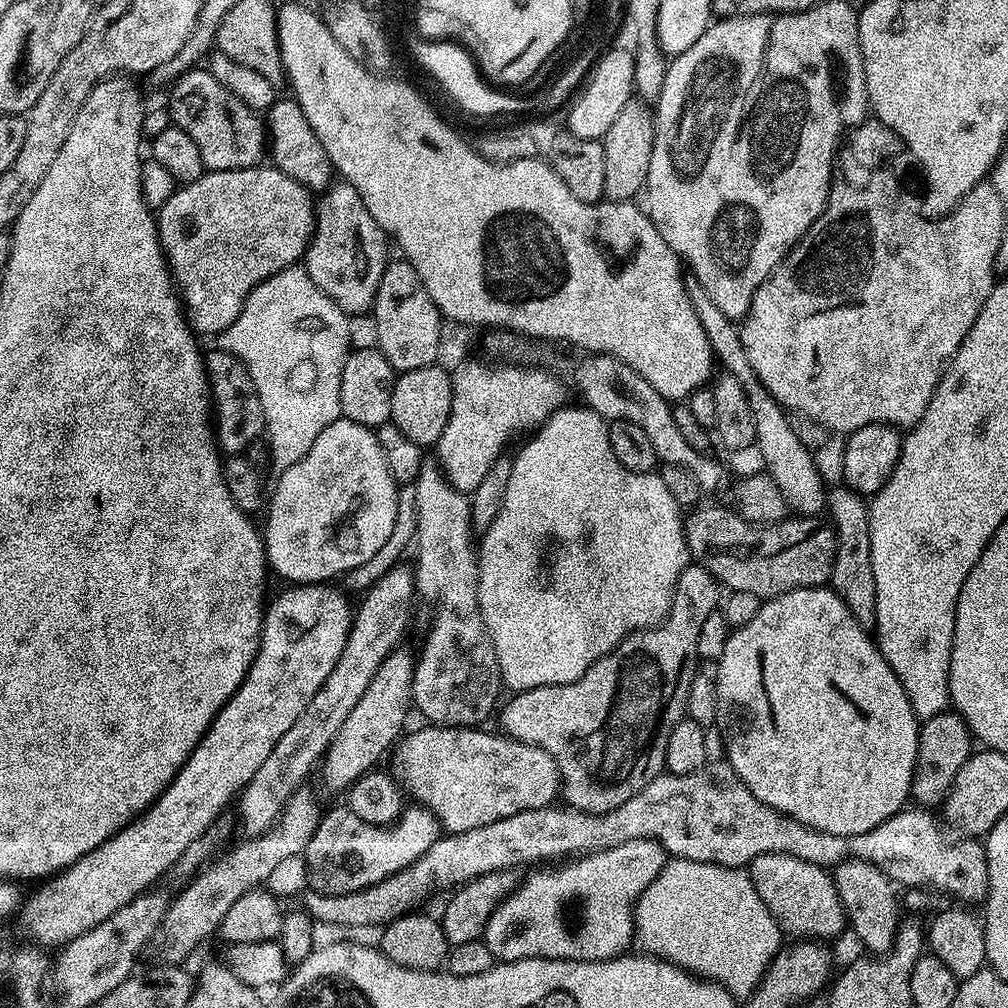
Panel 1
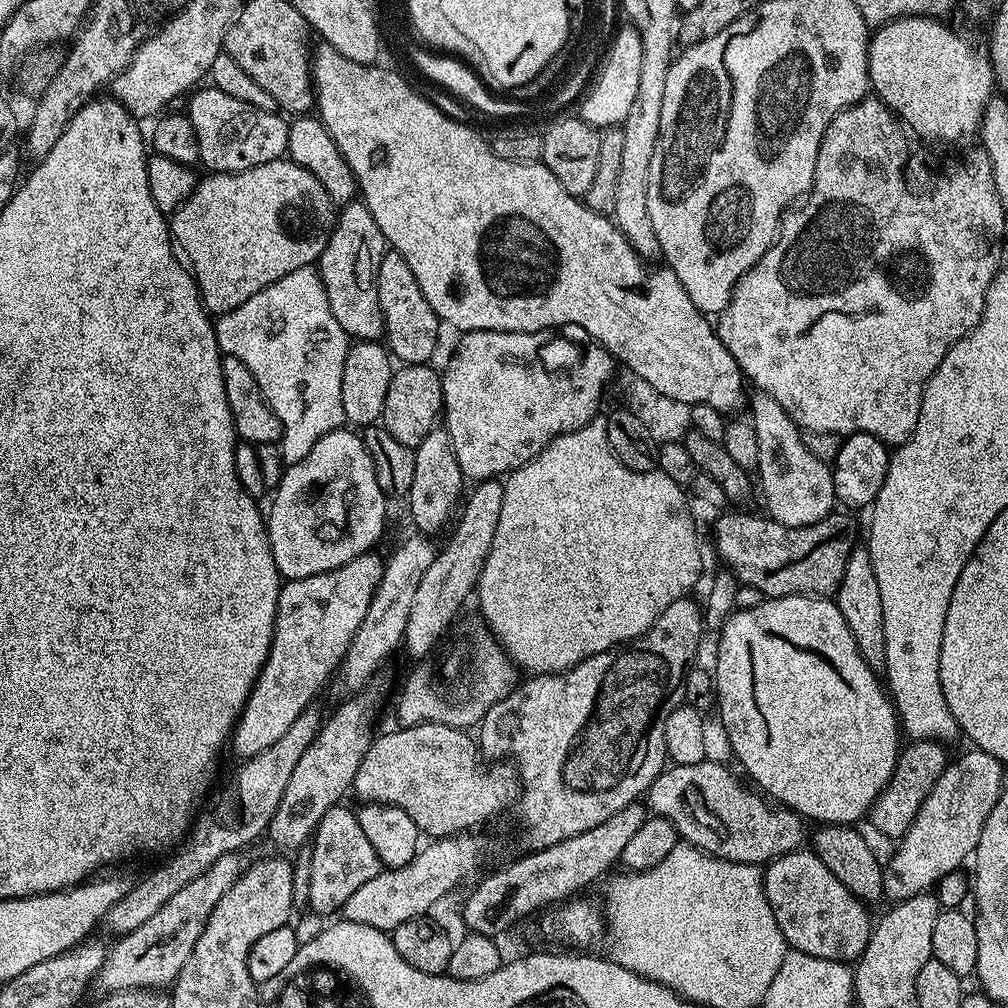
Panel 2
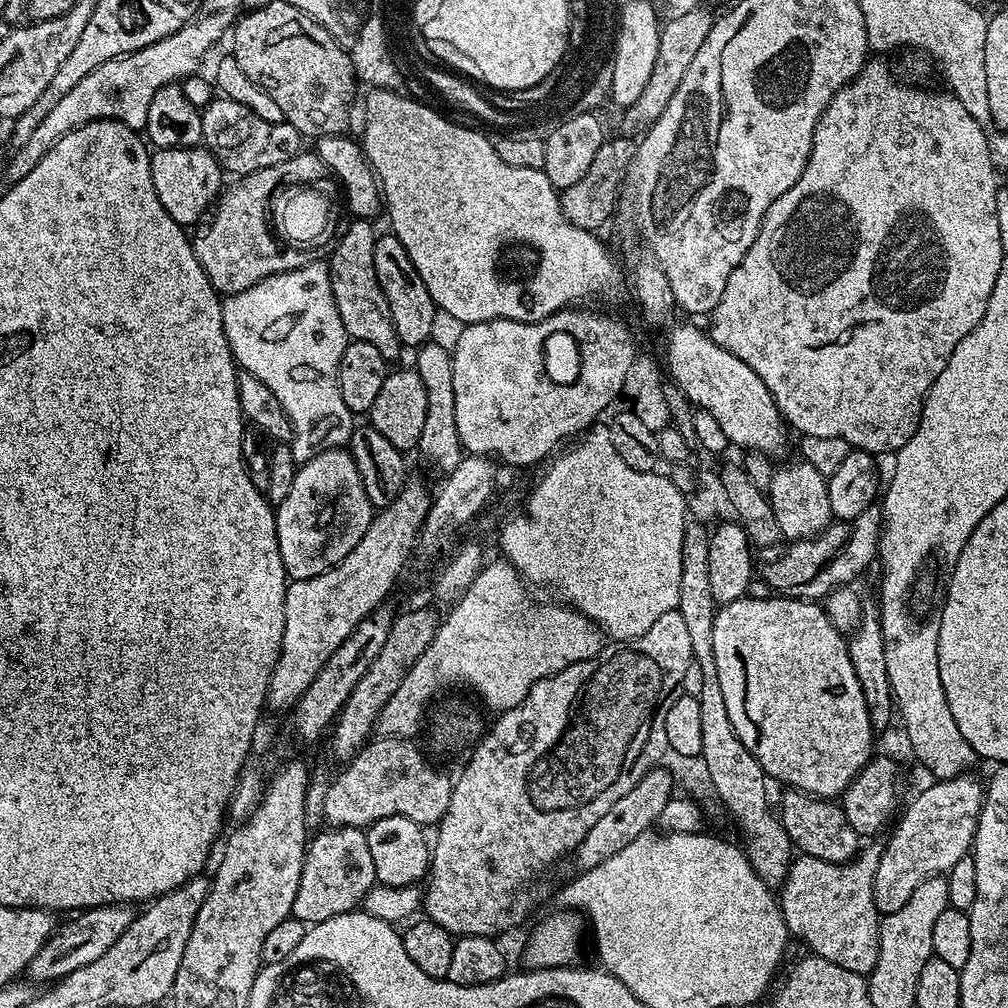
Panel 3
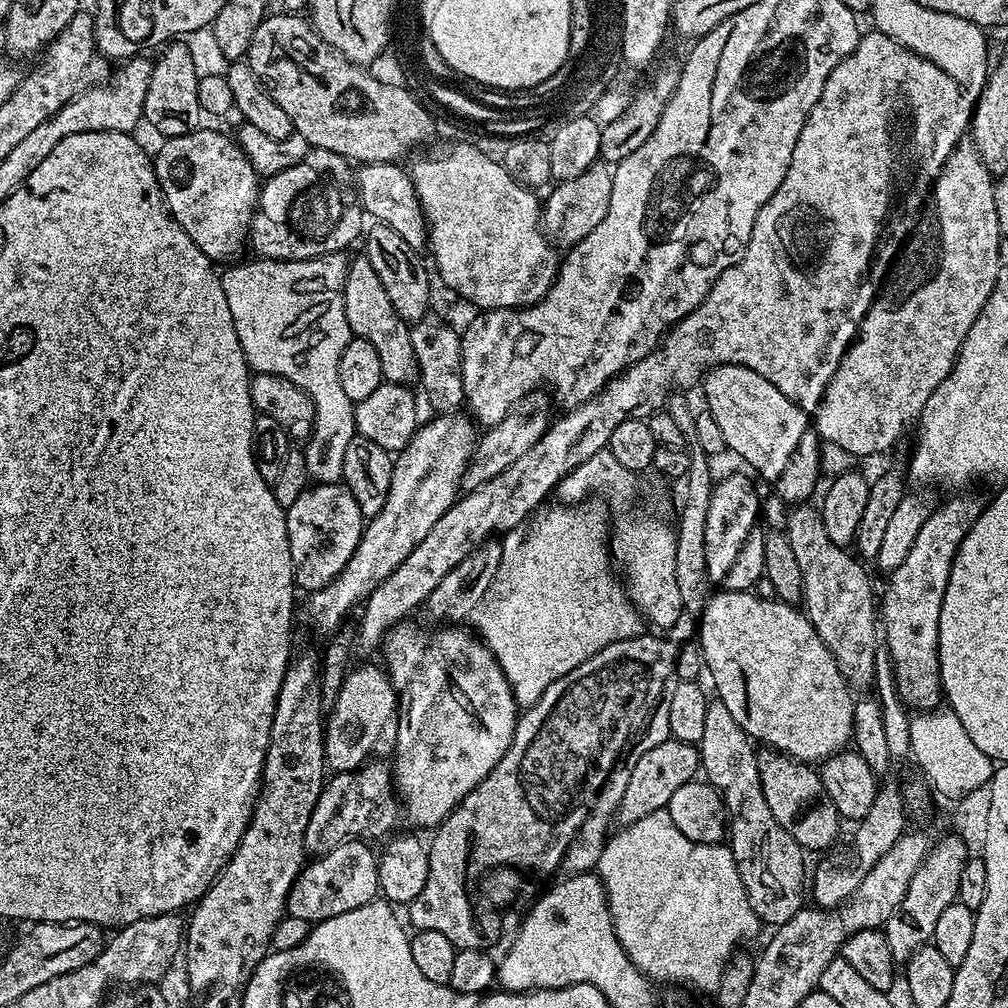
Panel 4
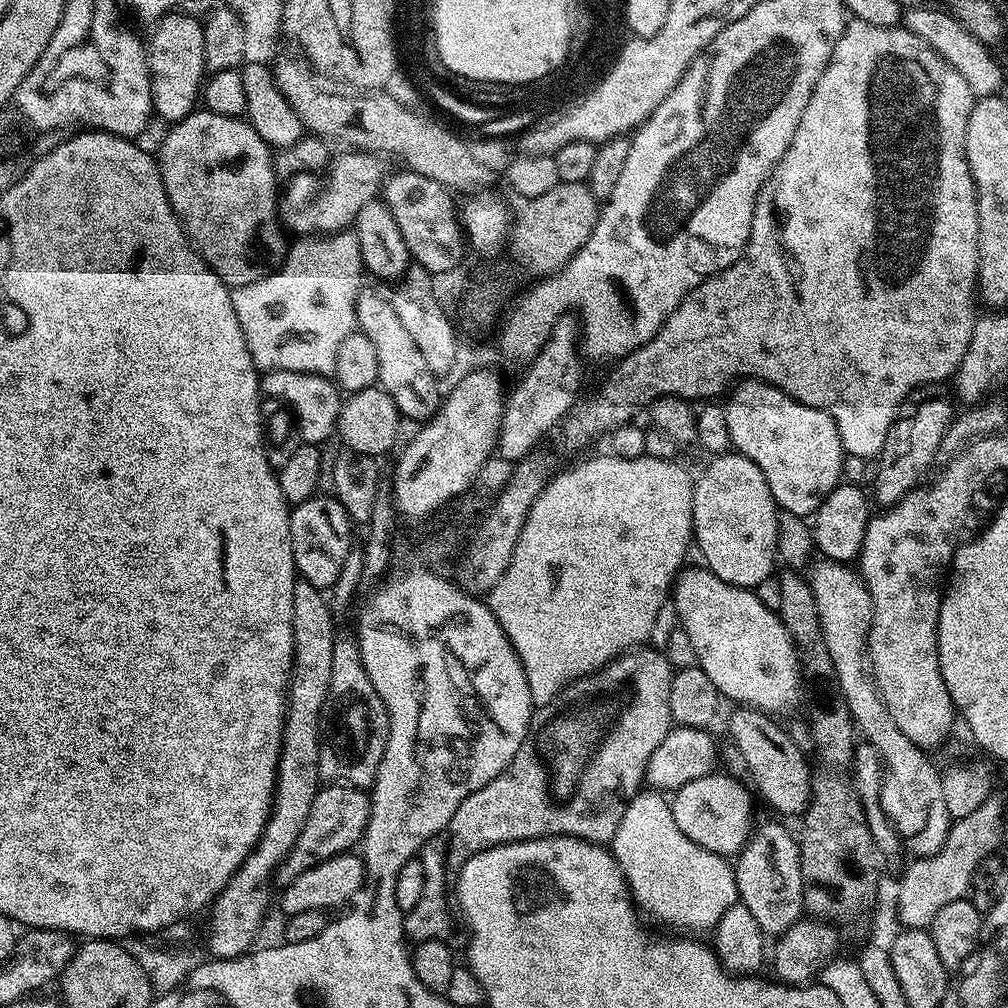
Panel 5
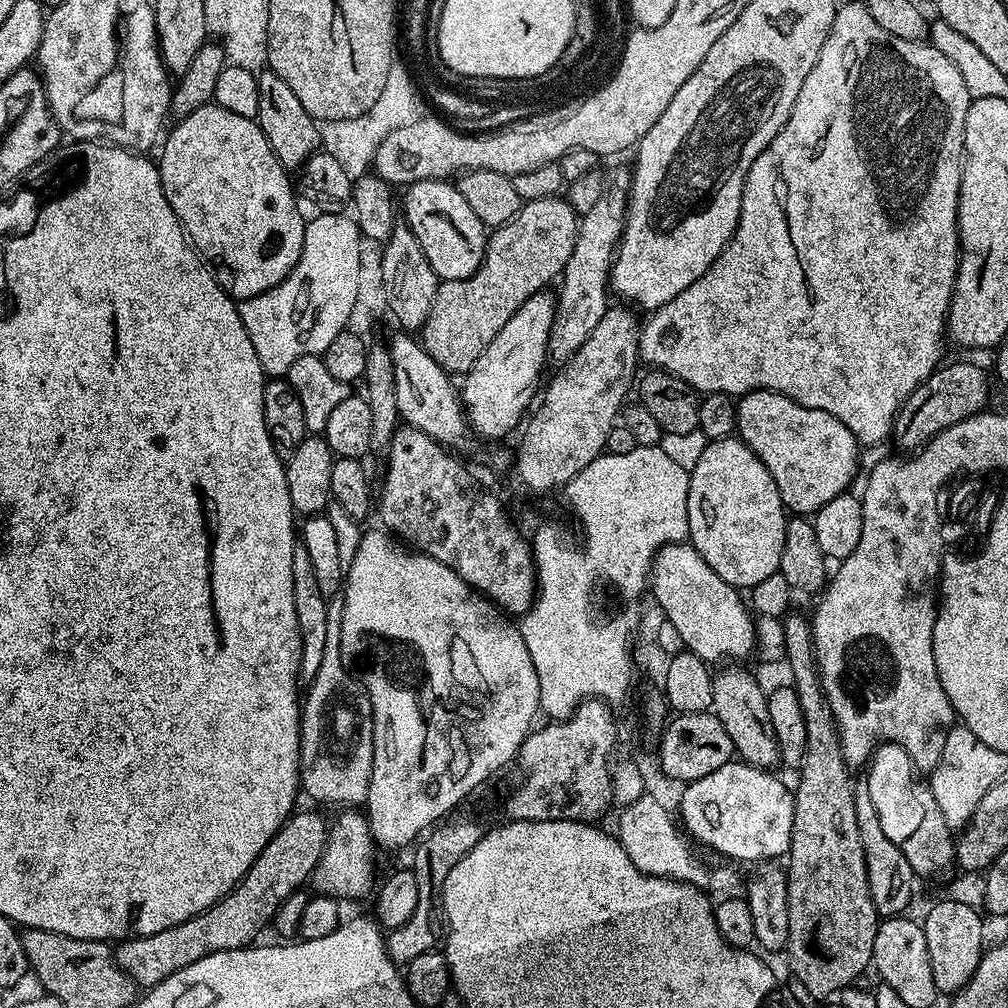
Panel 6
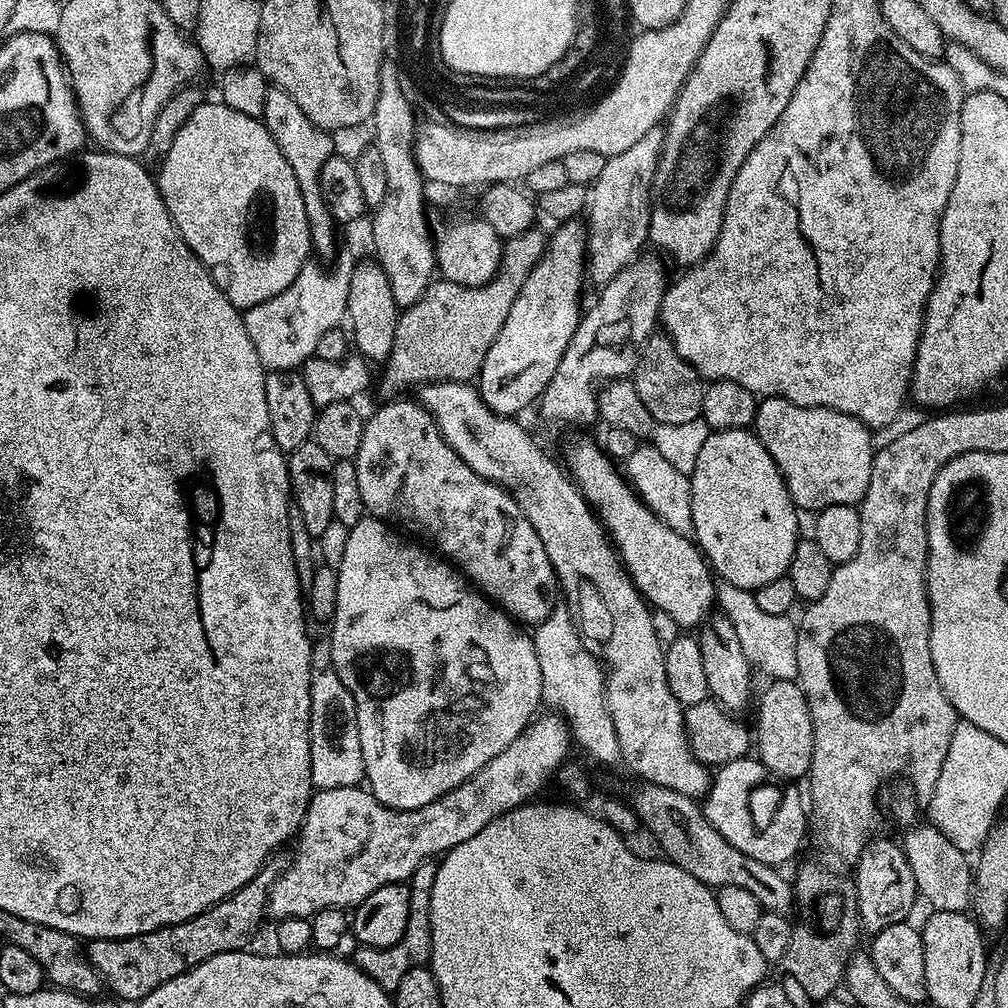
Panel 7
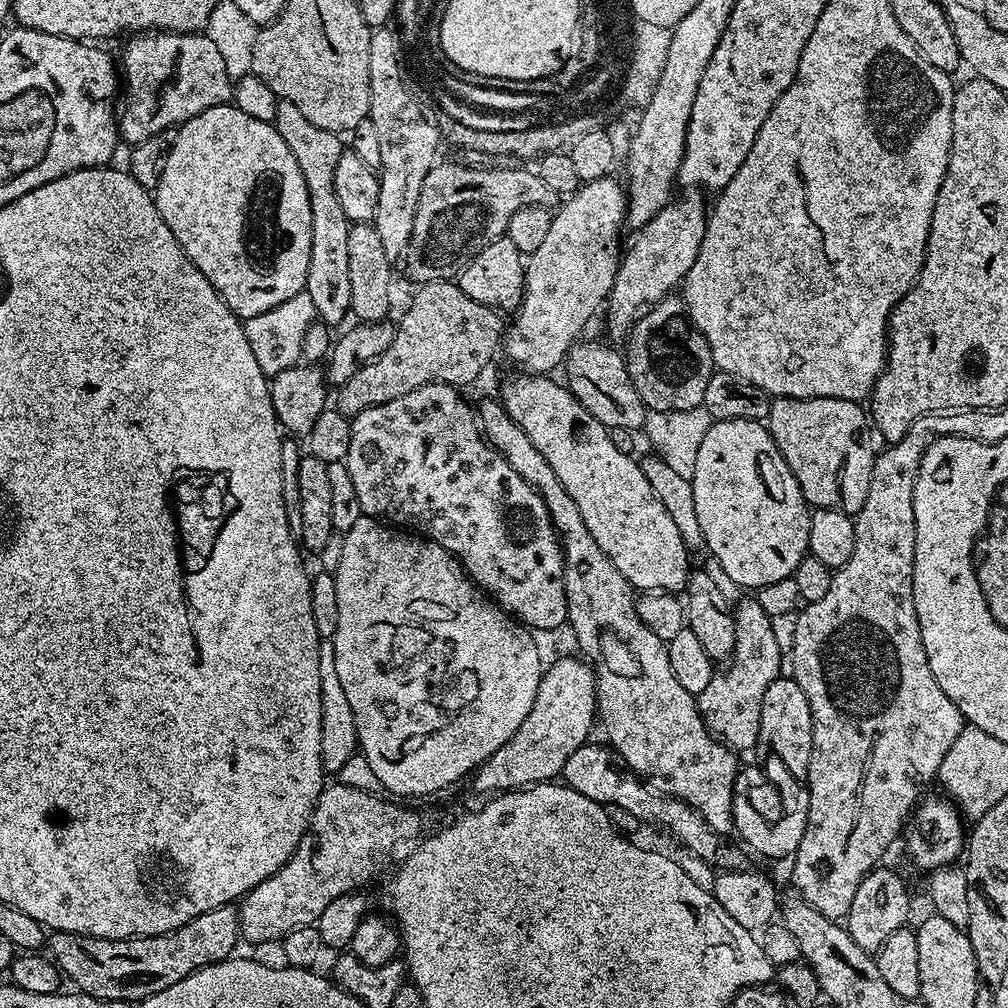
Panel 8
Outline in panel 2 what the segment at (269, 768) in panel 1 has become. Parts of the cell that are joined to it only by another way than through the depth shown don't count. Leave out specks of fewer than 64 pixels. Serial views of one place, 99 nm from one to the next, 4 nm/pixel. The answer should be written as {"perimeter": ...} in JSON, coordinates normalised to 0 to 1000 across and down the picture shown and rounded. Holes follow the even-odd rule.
{"perimeter":[[[409,530],[406,536],[401,536],[381,557],[381,568],[373,582],[371,593],[367,597],[367,605],[363,605],[363,613],[359,613],[359,621],[355,621],[355,625],[351,629],[351,633],[347,637],[347,641],[341,650],[341,658],[337,660],[336,670],[341,670],[341,679],[345,682],[346,688],[355,687],[365,674],[378,666],[381,654],[388,649],[392,643],[396,644],[401,638],[401,626],[403,625],[403,617],[407,613],[407,600],[411,598],[411,589],[415,585],[415,577],[419,577],[419,569],[423,569],[423,562],[427,562],[427,558],[431,558],[435,544],[429,541],[424,531]]]}

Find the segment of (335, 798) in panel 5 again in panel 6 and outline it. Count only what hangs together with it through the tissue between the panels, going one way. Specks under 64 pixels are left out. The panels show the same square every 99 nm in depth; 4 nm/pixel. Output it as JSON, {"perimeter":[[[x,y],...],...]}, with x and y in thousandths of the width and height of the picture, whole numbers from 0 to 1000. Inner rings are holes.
{"perimeter":[[[291,805],[272,831],[268,831],[260,847],[256,847],[246,866],[215,897],[177,919],[169,919],[169,923],[157,923],[157,927],[118,934],[113,940],[116,958],[136,978],[146,982],[169,970],[169,966],[185,962],[185,958],[196,954],[196,950],[247,939],[255,932],[253,929],[273,914],[276,899],[280,899],[288,887],[307,876],[310,864],[321,846],[326,814],[321,814],[313,806],[298,805]]]}

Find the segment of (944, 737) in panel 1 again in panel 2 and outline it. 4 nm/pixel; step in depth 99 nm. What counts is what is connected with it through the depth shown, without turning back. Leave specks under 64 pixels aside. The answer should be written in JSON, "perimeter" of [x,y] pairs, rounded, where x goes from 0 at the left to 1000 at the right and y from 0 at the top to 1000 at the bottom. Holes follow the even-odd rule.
{"perimeter":[[[905,734],[903,740],[894,745],[889,756],[889,763],[885,766],[883,776],[875,784],[875,788],[865,798],[863,814],[877,829],[882,829],[886,835],[892,834],[899,827],[899,823],[907,815],[915,796],[919,796],[919,788],[931,776],[938,762],[942,757],[942,750],[937,747],[938,739],[931,734]]]}

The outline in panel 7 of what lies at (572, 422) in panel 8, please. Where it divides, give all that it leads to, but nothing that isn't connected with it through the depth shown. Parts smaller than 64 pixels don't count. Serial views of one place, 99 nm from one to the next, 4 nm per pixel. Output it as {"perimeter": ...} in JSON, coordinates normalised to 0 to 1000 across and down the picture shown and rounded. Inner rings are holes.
{"perimeter":[[[571,437],[563,444],[563,467],[575,489],[582,494],[587,502],[588,508],[595,513],[595,518],[606,539],[609,541],[615,559],[623,566],[623,571],[631,578],[631,583],[636,591],[643,596],[650,606],[665,609],[669,617],[677,625],[687,625],[702,614],[708,603],[710,594],[710,579],[704,561],[698,555],[697,548],[684,533],[673,530],[661,522],[646,506],[635,497],[626,480],[617,471],[616,465],[612,463],[606,452],[598,448],[594,439],[583,437]]]}

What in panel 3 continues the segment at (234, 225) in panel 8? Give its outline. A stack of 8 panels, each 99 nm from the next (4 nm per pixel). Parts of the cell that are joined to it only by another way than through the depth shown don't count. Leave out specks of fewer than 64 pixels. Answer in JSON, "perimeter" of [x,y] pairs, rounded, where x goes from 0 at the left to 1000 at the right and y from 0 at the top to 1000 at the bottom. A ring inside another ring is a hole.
{"perimeter":[[[201,145],[161,147],[152,150],[150,156],[153,188],[157,188],[157,196],[161,200],[161,204],[165,204],[165,212],[169,212],[169,216],[173,216],[173,220],[178,222],[193,223],[195,221],[193,218],[198,213],[201,215],[213,203],[223,186],[224,175],[218,163]]]}

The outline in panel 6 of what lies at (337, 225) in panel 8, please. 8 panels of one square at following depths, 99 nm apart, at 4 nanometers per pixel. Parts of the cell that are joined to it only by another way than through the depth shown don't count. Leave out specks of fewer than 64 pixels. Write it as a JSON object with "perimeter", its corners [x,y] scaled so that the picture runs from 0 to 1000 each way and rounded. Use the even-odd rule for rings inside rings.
{"perimeter":[[[268,69],[259,70],[254,76],[256,81],[256,113],[253,120],[258,124],[260,133],[264,133],[264,141],[268,141],[268,149],[276,157],[276,161],[281,167],[296,169],[302,162],[310,156],[318,146],[316,137],[316,125],[313,118],[296,101],[296,96],[292,94],[292,89],[276,77]]]}

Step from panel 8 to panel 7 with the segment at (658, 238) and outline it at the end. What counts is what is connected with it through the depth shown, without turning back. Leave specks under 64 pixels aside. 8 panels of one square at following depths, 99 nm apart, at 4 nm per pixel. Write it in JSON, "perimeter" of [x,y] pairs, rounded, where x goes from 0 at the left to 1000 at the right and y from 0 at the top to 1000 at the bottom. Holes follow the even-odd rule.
{"perimeter":[[[636,252],[613,268],[613,272],[594,287],[595,295],[588,300],[587,307],[576,313],[569,335],[565,335],[565,343],[562,343],[562,351],[558,351],[550,375],[546,375],[534,398],[536,413],[542,420],[553,421],[556,425],[563,421],[579,425],[592,420],[593,390],[608,377],[626,374],[635,346],[652,328],[659,287],[665,281],[664,275],[659,275],[660,259],[651,254]]]}

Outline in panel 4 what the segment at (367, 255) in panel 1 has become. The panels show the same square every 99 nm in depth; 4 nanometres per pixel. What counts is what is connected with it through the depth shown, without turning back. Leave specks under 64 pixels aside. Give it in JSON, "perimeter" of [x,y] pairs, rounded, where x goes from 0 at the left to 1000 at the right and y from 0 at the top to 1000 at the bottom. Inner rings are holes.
{"perimeter":[[[354,252],[348,255],[341,281],[341,303],[343,304],[343,319],[347,323],[350,334],[365,337],[367,343],[375,351],[379,362],[379,371],[382,378],[387,381],[403,381],[406,383],[414,380],[417,368],[413,362],[411,343],[407,340],[406,318],[397,314],[387,304],[387,295],[371,272],[371,264],[367,264],[365,255]]]}

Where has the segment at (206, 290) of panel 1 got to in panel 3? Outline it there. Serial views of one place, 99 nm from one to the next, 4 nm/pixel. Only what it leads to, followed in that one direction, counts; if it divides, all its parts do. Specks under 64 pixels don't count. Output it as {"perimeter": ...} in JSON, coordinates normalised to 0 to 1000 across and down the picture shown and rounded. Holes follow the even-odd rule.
{"perimeter":[[[302,149],[288,157],[288,161],[264,165],[264,169],[237,176],[230,181],[234,183],[227,182],[219,189],[205,215],[206,223],[195,225],[194,234],[192,230],[189,235],[192,252],[200,260],[200,268],[204,268],[204,276],[208,276],[214,290],[230,294],[260,280],[260,276],[301,266],[326,253],[321,242],[317,242],[317,230],[302,230],[298,222],[290,222],[290,214],[298,214],[298,210],[290,206],[290,198],[282,198],[282,187],[286,183],[313,179],[319,164],[313,150]]]}

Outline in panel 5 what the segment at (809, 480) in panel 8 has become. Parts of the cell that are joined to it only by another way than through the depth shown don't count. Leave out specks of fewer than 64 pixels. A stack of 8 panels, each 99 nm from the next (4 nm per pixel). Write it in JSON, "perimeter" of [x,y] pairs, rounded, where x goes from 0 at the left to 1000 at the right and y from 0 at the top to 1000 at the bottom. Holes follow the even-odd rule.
{"perimeter":[[[741,376],[731,380],[721,393],[722,397],[717,398],[717,403],[720,411],[720,427],[724,427],[726,444],[735,452],[744,454],[744,458],[748,458],[748,462],[756,466],[756,474],[760,474],[764,490],[777,507],[799,514],[805,513],[811,502],[835,476],[833,467],[837,464],[839,449],[833,438],[831,423],[827,423],[827,415],[823,415],[823,411],[815,407],[786,397],[776,386],[769,385],[766,381],[759,381],[756,377]]]}

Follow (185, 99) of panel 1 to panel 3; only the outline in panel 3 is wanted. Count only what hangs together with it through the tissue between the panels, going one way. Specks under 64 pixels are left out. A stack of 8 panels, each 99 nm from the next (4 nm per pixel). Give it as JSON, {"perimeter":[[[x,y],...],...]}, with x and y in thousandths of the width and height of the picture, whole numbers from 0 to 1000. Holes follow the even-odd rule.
{"perimeter":[[[212,97],[200,108],[200,140],[201,146],[210,152],[223,172],[237,177],[246,175],[256,169],[264,169],[264,165],[276,165],[280,161],[288,161],[288,157],[298,154],[300,136],[285,119],[280,121],[264,121],[256,117],[240,101]]]}

